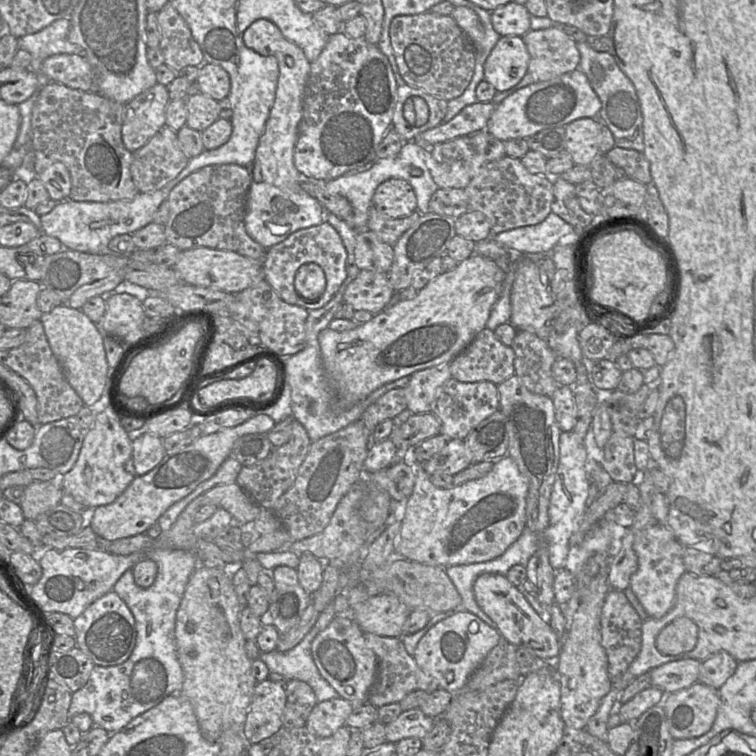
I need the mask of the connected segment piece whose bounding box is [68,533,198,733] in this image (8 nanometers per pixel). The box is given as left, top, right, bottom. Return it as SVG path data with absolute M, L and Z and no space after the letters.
M143 533L100 543L99 547L116 555L144 553L145 558L157 564L158 572L154 583L148 588L136 584L132 569L126 570L115 583L113 591L126 603L134 616L136 645L130 657L122 664L94 666L87 683L72 693L69 719L79 713L88 713L94 726L116 733L167 696L181 692L184 674L176 653L176 613L187 583L198 567L198 557L187 550L153 548L154 541Z

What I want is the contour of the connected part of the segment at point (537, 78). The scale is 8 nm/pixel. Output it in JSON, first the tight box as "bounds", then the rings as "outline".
{"bounds":[522,27,580,83],"outline":[[[563,27],[529,30],[522,36],[530,55],[528,73],[534,83],[548,81],[579,68],[580,52]]]}

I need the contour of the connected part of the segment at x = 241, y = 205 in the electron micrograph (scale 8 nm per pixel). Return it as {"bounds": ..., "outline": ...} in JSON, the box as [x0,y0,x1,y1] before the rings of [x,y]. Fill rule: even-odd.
{"bounds":[165,164,267,263],"outline":[[[237,164],[207,165],[185,177],[169,193],[170,214],[165,224],[165,241],[180,251],[208,247],[236,252],[264,263],[267,249],[252,239],[245,229],[250,167]]]}

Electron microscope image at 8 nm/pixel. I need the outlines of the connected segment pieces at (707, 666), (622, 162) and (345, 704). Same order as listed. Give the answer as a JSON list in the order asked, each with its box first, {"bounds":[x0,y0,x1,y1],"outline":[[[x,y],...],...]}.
[{"bounds":[698,651,738,689],"outline":[[[719,651],[701,661],[698,681],[719,689],[736,671],[738,661],[726,651]]]},{"bounds":[605,146,652,185],"outline":[[[615,146],[605,155],[614,166],[623,168],[628,178],[645,185],[652,182],[650,163],[643,152]]]},{"bounds":[306,697,354,737],"outline":[[[341,697],[322,701],[312,709],[306,727],[318,737],[330,737],[339,728],[345,726],[354,708],[352,702]]]}]

